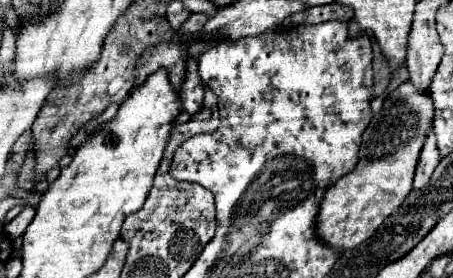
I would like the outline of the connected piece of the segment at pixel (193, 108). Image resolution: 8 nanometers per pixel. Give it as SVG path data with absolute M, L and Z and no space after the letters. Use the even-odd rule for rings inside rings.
M190 57L186 61L186 77L184 77L184 85L180 89L182 93L182 103L184 103L184 111L188 113L198 113L202 109L202 99L204 99L204 83L198 75L198 65L196 59ZM202 85L202 89L200 89Z

